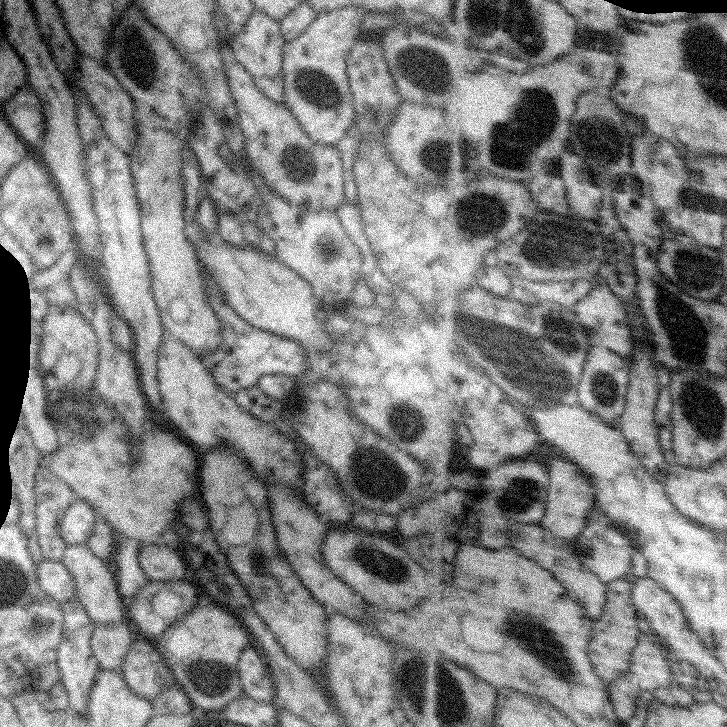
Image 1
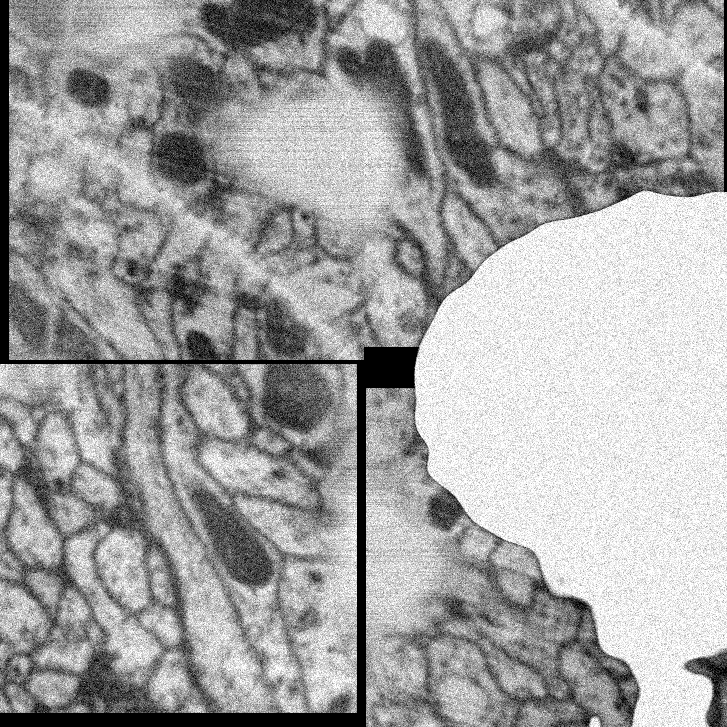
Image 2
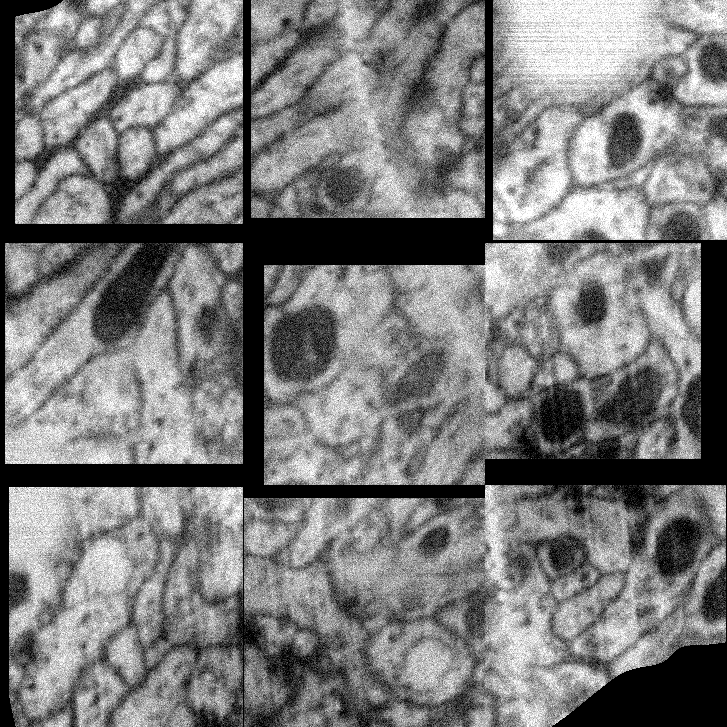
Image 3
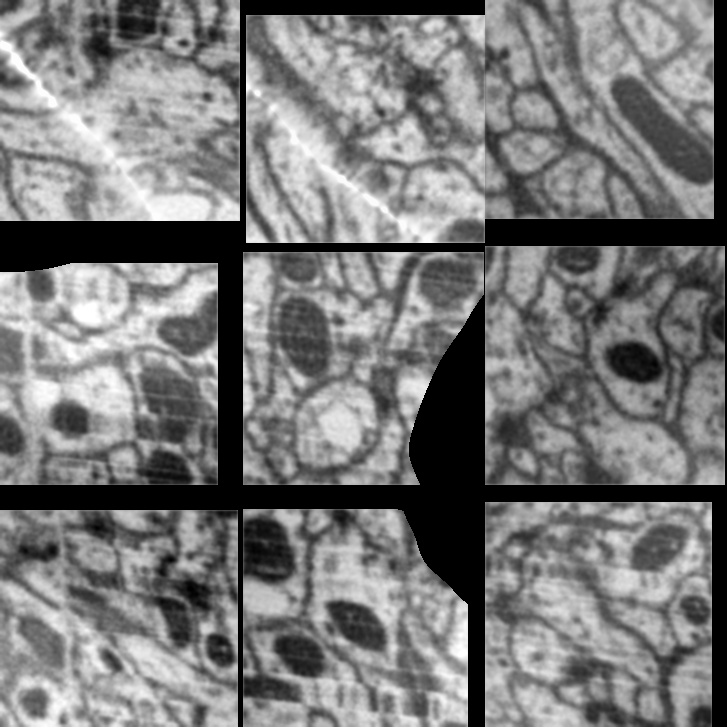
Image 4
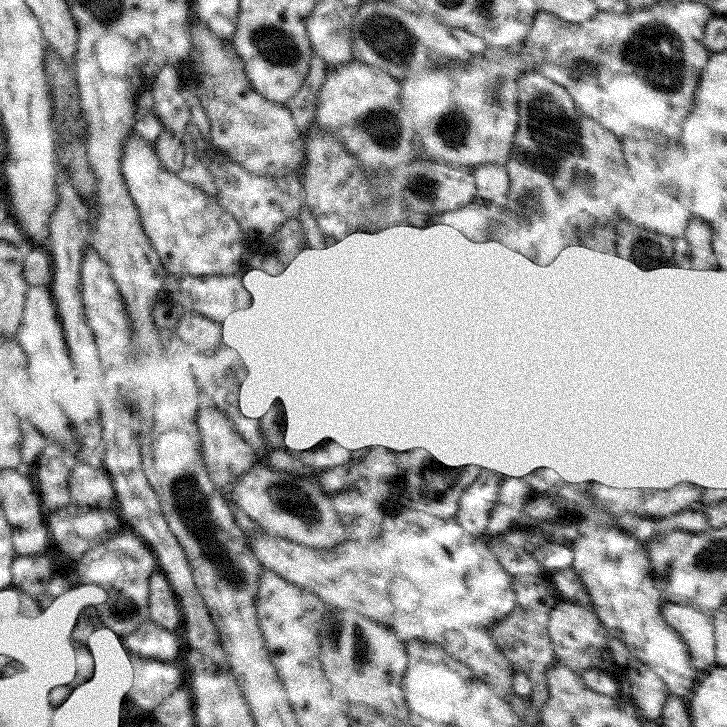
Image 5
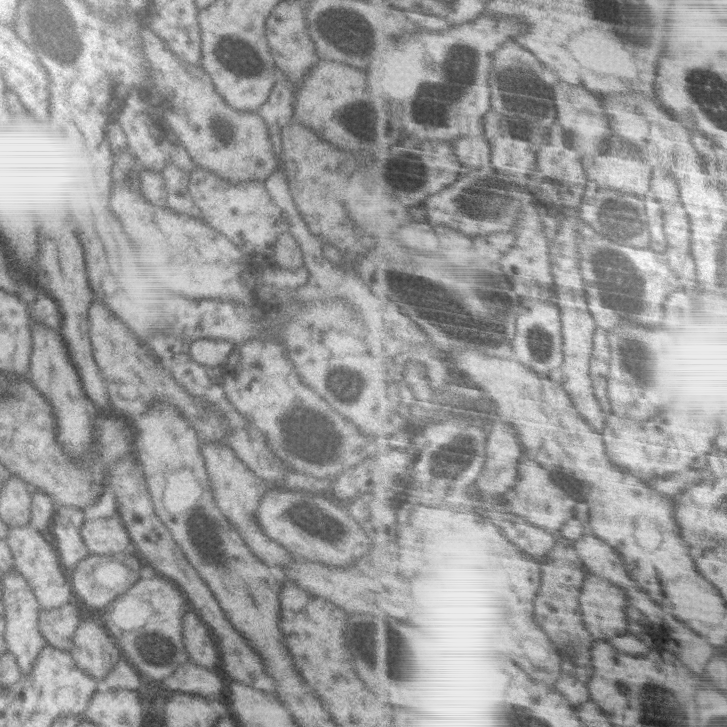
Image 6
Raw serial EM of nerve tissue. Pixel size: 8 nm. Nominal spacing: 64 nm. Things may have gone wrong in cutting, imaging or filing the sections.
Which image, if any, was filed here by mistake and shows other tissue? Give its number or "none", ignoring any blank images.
none

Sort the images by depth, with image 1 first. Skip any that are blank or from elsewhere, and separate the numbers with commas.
1, 6, 5, 4, 3, 2

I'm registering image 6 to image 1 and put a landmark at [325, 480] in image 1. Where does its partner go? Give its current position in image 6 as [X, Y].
[265, 445]

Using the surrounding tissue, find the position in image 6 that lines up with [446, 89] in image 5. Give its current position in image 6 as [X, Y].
[412, 73]

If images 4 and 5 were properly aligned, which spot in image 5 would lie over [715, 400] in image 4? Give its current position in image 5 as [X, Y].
[345, 102]

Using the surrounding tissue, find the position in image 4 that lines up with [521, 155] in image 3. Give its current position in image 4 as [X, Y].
[623, 466]

